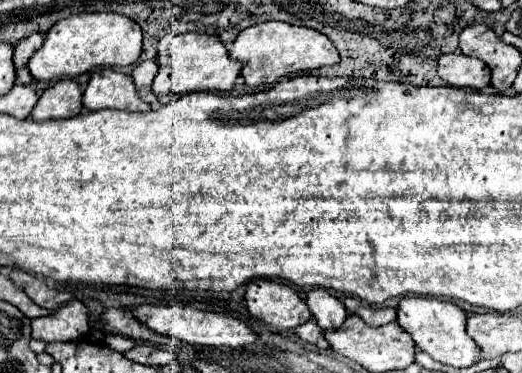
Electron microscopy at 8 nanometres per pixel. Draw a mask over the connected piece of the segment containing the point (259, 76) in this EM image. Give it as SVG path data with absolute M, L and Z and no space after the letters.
M263 22L243 30L233 42L229 56L243 64L241 76L251 88L257 88L261 84L275 84L283 78L293 78L297 74L339 62L339 52L325 34L285 22Z

